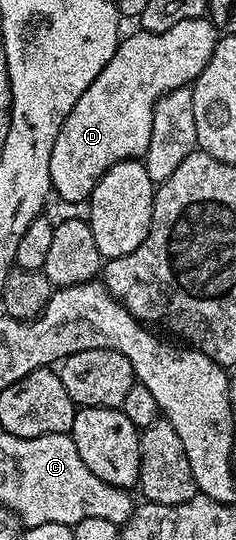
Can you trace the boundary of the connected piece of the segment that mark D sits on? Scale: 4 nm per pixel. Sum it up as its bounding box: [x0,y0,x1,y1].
[50,16,218,202]

